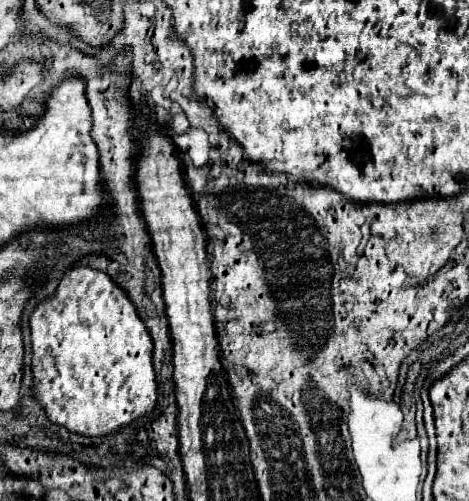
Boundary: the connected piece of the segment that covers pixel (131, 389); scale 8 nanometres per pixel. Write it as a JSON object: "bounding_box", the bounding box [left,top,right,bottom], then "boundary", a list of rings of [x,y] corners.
{"bounding_box":[30,267,156,437],"boundary":[[[76,267],[64,275],[56,295],[36,307],[30,317],[34,387],[48,417],[84,437],[108,435],[154,411],[156,381],[152,367],[152,339],[128,295],[112,279],[90,267]]]}

